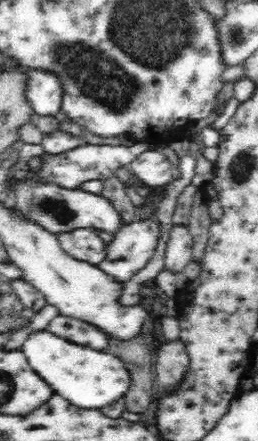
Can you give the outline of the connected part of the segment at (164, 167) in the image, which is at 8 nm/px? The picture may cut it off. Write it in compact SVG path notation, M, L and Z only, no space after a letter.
M160 149L141 153L129 164L135 177L149 188L159 188L174 180L171 162Z

